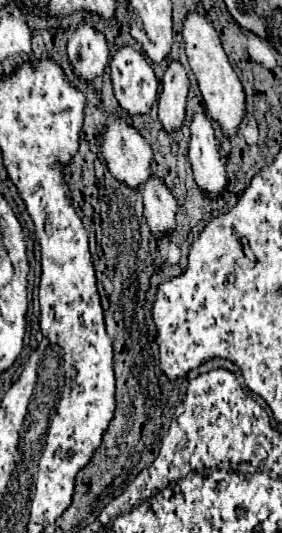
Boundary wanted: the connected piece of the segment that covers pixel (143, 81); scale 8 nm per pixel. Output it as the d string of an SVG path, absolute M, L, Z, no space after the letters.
M121 48L109 62L113 92L129 114L147 114L157 100L157 78L149 62L133 48Z

